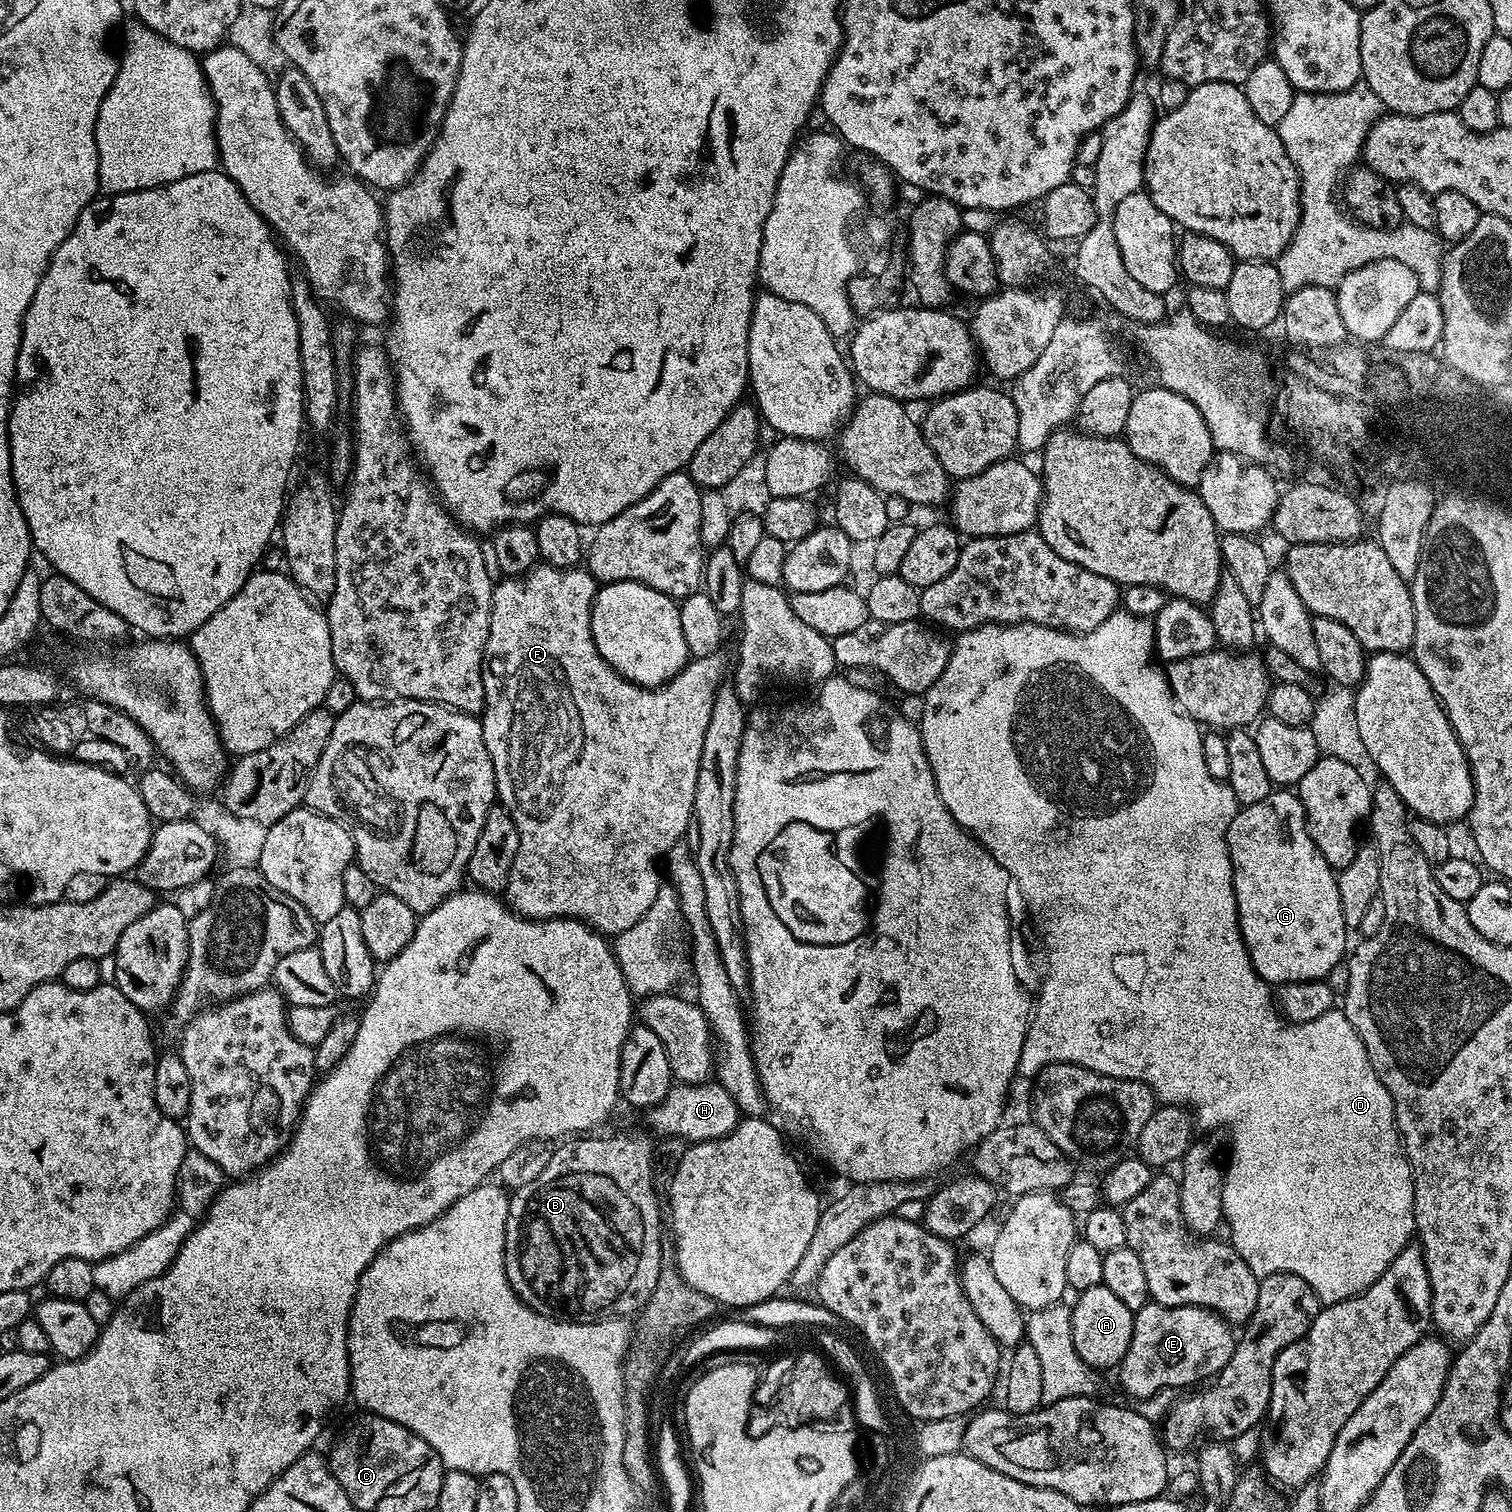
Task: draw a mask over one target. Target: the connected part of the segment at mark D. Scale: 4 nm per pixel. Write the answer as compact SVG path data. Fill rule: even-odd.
M1117 610L1112 616L1106 618L1096 629L1089 632L1067 632L1058 628L1048 628L1045 625L1018 623L1018 624L984 624L978 628L968 631L961 631L955 638L948 653L946 670L935 680L928 691L923 693L924 709L920 712L918 727L920 737L924 743L924 753L932 767L932 773L938 786L938 794L950 810L950 814L961 826L983 846L993 858L998 861L1004 871L1015 873L1020 884L1024 885L1028 892L1028 900L1031 900L1032 909L1035 909L1037 917L1040 919L1040 927L1043 928L1047 945L1052 956L1053 970L1050 974L1049 985L1046 988L1046 998L1043 999L1040 1008L1040 1016L1036 1016L1036 1028L1028 1028L1026 1042L1022 1042L1022 1058L1018 1058L1017 1071L1022 1077L1034 1078L1039 1074L1041 1068L1047 1064L1080 1064L1083 1068L1094 1070L1103 1076L1113 1076L1119 1080L1137 1080L1148 1085L1152 1095L1156 1097L1161 1105L1187 1106L1189 1109L1196 1108L1194 1114L1195 1123L1201 1124L1204 1128L1216 1128L1219 1124L1225 1124L1232 1131L1232 1153L1226 1156L1226 1167L1224 1168L1224 1189L1222 1190L1222 1206L1224 1207L1224 1220L1232 1227L1232 1237L1230 1243L1235 1248L1238 1255L1244 1259L1246 1266L1255 1276L1261 1278L1279 1272L1289 1272L1298 1278L1302 1278L1314 1290L1314 1294L1320 1299L1321 1305L1337 1304L1343 1300L1354 1298L1362 1294L1378 1278L1382 1278L1384 1271L1398 1258L1398 1254L1403 1248L1407 1248L1413 1239L1416 1230L1416 1211L1414 1210L1414 1182L1412 1181L1412 1168L1408 1165L1408 1157L1404 1154L1404 1145L1400 1139L1400 1132L1396 1129L1396 1115L1394 1114L1394 1102L1392 1096L1382 1086L1378 1074L1374 1074L1374 1066L1370 1066L1370 1058L1366 1054L1366 1046L1350 1026L1350 1022L1344 1016L1343 1011L1331 1010L1322 1014L1313 1021L1302 1022L1301 1024L1286 1022L1284 1016L1280 1014L1277 1005L1274 1003L1273 989L1254 970L1254 966L1248 957L1248 951L1244 945L1244 939L1240 933L1240 919L1238 918L1238 906L1236 905L1236 895L1234 894L1234 882L1232 881L1232 863L1230 862L1230 850L1228 849L1228 827L1238 811L1238 805L1234 798L1234 790L1223 780L1216 780L1206 770L1206 762L1202 758L1202 728L1191 716L1185 716L1176 706L1176 699L1172 696L1172 691L1168 685L1168 677L1165 669L1154 659L1154 637L1152 634L1153 621L1143 616L1135 615L1131 612Z

